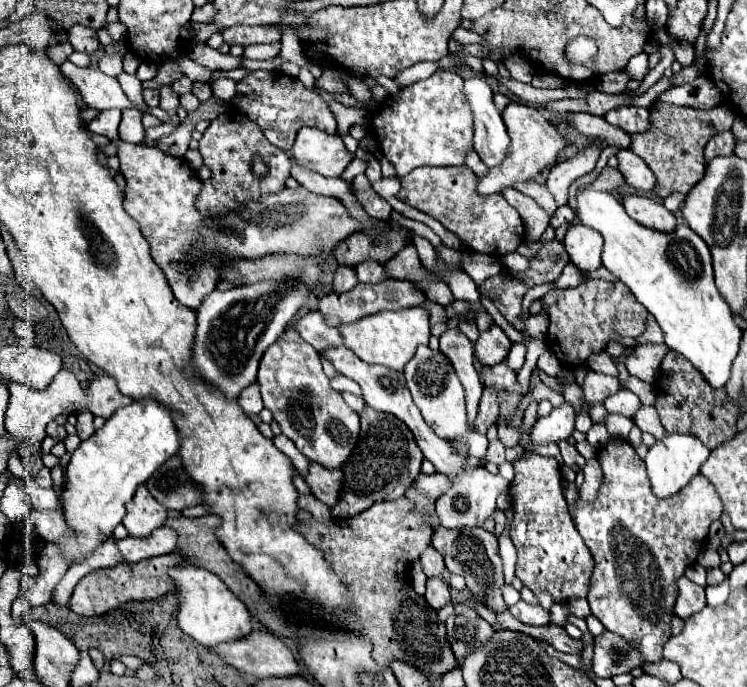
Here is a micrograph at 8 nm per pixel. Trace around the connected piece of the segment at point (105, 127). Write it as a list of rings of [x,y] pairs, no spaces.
[[[113,108],[113,110],[101,112],[93,122],[87,124],[87,128],[91,132],[95,132],[95,134],[103,134],[109,140],[117,142],[117,140],[121,140],[119,138],[119,122],[121,122],[121,110]]]

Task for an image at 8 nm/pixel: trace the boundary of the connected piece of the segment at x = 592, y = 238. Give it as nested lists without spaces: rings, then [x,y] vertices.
[[[573,224],[565,234],[565,250],[579,270],[597,270],[601,266],[603,238],[589,226]]]

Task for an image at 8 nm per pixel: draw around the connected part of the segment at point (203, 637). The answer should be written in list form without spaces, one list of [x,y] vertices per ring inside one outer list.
[[[177,566],[173,568],[171,578],[177,582],[177,592],[181,594],[177,614],[181,630],[201,646],[205,646],[211,654],[221,658],[221,654],[217,652],[219,644],[241,640],[251,634],[253,624],[245,604],[213,572],[197,566]]]

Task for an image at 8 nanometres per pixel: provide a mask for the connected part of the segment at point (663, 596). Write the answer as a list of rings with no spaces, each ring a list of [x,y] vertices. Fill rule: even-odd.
[[[609,438],[609,442],[599,450],[597,458],[603,466],[603,482],[599,486],[597,498],[585,502],[577,494],[577,500],[573,502],[575,528],[589,546],[595,560],[595,570],[591,576],[587,600],[593,616],[599,618],[607,630],[623,636],[627,642],[633,642],[633,646],[639,646],[641,654],[645,654],[643,664],[659,662],[663,658],[661,648],[671,638],[673,604],[677,598],[675,582],[685,572],[685,568],[697,560],[699,550],[705,546],[711,522],[719,520],[723,512],[723,502],[715,486],[703,474],[697,474],[683,490],[679,490],[679,494],[673,494],[669,498],[657,498],[651,492],[651,482],[647,476],[645,462],[625,440]]]

